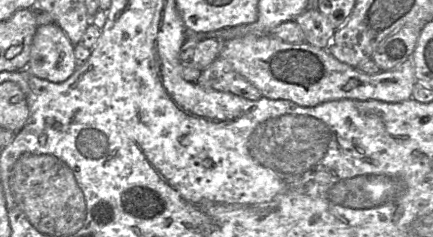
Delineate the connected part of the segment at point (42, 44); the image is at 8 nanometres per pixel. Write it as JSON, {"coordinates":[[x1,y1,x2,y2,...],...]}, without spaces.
{"coordinates":[[56,23,38,25,27,69,55,83,66,81,76,70,75,45]]}

